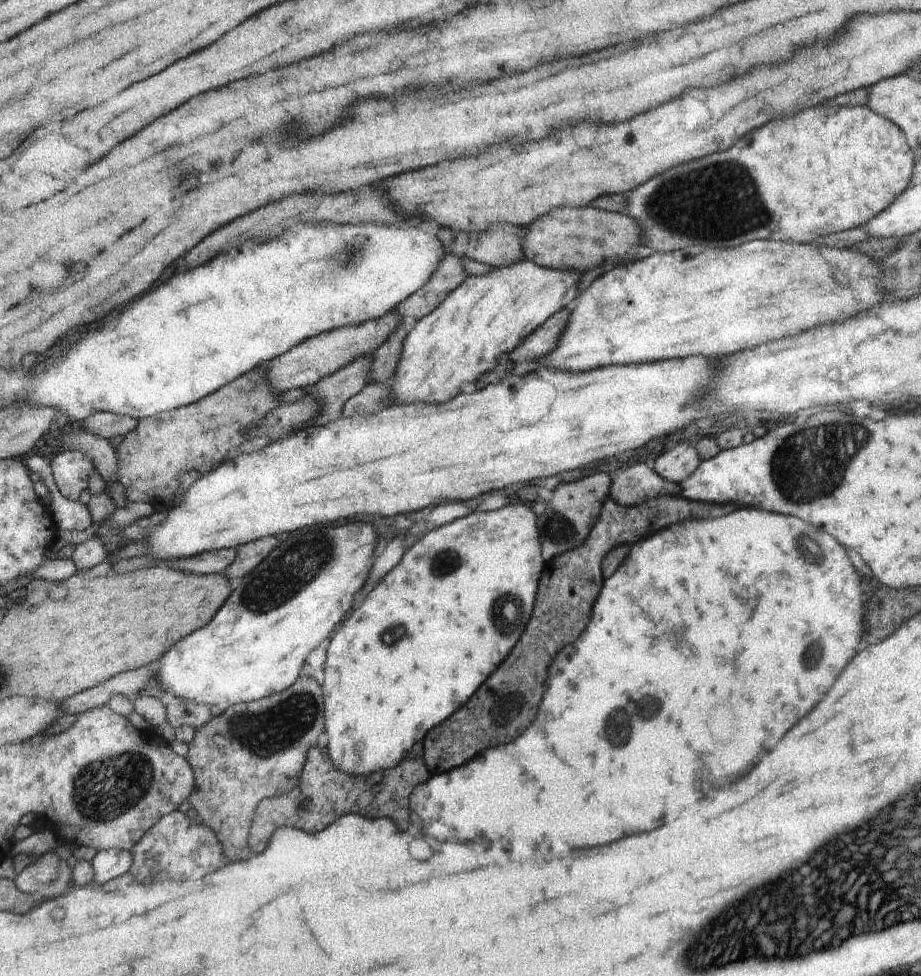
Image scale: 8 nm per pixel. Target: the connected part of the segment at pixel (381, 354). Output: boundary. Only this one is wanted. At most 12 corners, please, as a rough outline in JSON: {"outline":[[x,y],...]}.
{"outline":[[410,323],[372,354],[369,383],[387,383],[401,360]]}

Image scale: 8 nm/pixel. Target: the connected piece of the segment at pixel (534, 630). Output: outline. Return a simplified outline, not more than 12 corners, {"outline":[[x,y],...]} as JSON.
{"outline":[[608,497],[586,540],[546,563],[510,662],[424,738],[432,774],[512,742],[556,654],[586,630],[616,546],[721,505]]}

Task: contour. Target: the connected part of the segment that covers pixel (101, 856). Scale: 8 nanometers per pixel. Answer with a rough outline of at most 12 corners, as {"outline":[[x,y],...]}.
{"outline":[[98,851],[91,860],[96,884],[129,872],[130,851]]}

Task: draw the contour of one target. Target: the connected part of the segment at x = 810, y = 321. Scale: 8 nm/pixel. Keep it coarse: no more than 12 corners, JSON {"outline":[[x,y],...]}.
{"outline":[[827,242],[694,245],[579,294],[539,364],[728,356],[890,300]]}

